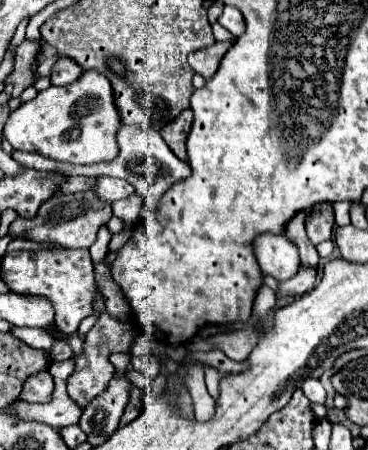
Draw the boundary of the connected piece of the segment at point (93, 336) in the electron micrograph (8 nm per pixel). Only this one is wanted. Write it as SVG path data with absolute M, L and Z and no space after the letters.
M101 313L99 315L99 319L95 321L93 329L85 337L85 353L75 357L75 363L77 363L75 371L67 379L67 393L81 409L85 409L87 403L91 403L97 395L101 395L101 391L105 391L105 387L113 379L115 367L109 361L109 353L113 353L113 351L127 351L135 337L137 337L137 327L133 323L117 321L109 313Z

